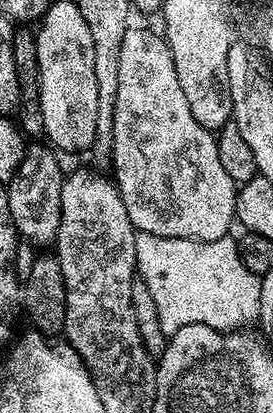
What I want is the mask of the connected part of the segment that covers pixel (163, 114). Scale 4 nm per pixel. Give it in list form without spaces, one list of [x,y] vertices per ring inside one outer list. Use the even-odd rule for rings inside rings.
[[[129,27],[121,42],[109,161],[112,166],[115,164],[113,180],[135,230],[158,237],[194,241],[221,239],[232,232],[237,183],[225,172],[217,155],[215,138],[216,134],[201,127],[201,123],[193,119],[193,111],[189,111],[189,99],[185,99],[185,91],[181,91],[181,79],[177,79],[177,67],[173,67],[166,36],[151,29]]]

